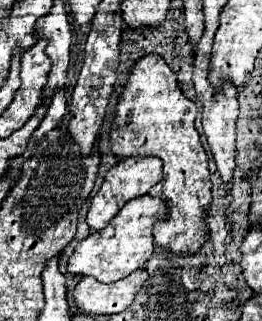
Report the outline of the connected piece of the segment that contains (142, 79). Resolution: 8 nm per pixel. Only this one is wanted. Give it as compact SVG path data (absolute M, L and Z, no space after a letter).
M147 54L133 60L129 78L116 105L116 115L110 129L111 151L118 158L159 156L165 164L165 178L153 186L149 194L157 196L167 206L167 218L153 226L155 244L177 254L197 252L205 242L205 214L211 202L211 180L207 154L195 130L197 106L177 86L173 70L159 54Z

